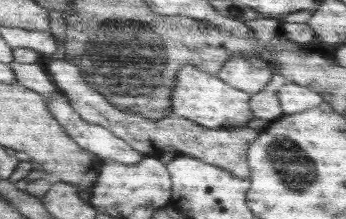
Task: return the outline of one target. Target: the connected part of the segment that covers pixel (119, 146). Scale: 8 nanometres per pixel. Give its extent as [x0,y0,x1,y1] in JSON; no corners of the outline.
[46,91,143,165]

